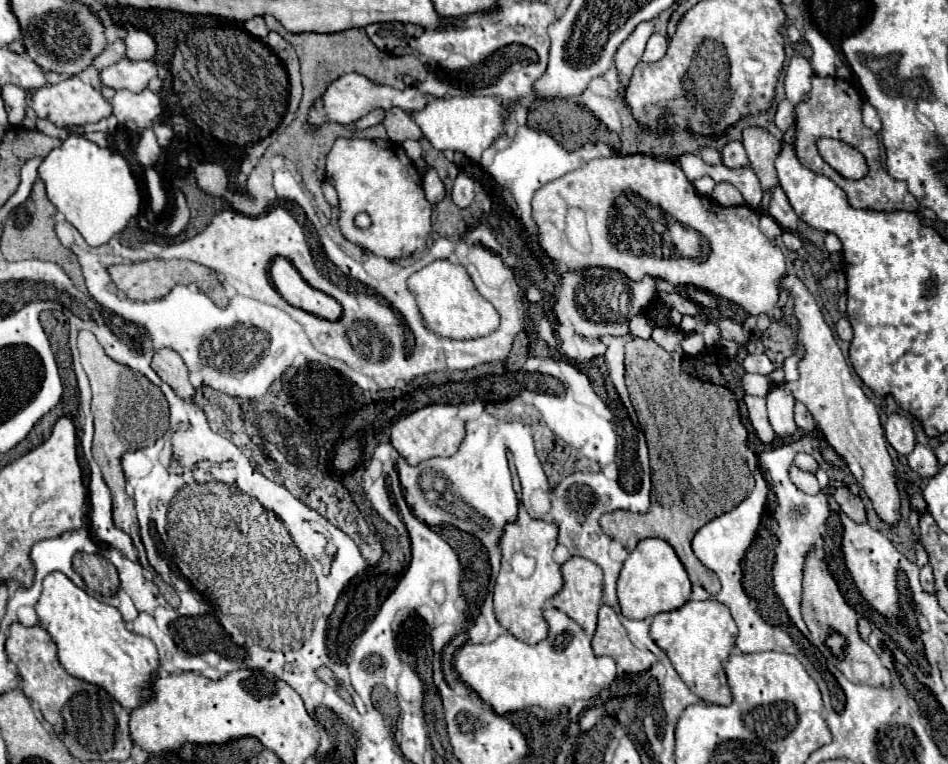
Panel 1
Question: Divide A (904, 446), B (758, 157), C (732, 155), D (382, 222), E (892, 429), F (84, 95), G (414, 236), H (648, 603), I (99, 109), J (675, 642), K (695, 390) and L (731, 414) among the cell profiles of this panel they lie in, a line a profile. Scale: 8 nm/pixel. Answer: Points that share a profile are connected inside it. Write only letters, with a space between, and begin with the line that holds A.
A E
B
C
D G
F I
H
J
K L

